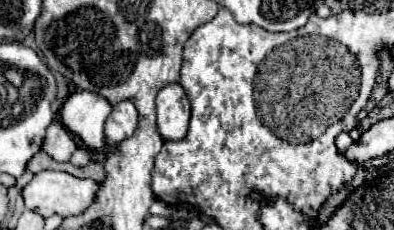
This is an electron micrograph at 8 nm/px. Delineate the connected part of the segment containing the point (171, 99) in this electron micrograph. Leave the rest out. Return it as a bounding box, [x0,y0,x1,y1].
[157,83,191,141]

